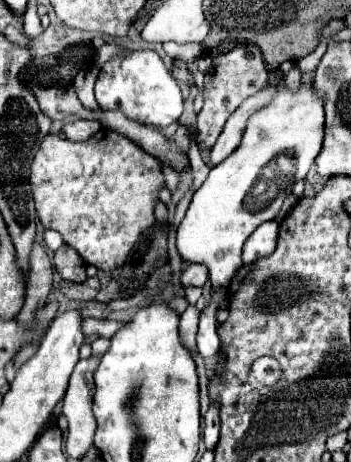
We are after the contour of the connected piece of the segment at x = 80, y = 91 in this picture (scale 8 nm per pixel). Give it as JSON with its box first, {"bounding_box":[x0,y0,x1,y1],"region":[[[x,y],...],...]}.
{"bounding_box":[74,68,100,110],"region":[[[88,68],[88,70],[80,70],[78,76],[74,78],[74,88],[76,88],[76,94],[78,98],[82,100],[82,104],[86,104],[88,110],[96,110],[100,108],[96,98],[94,98],[94,82],[96,82],[96,76],[98,76],[98,68]]]}

